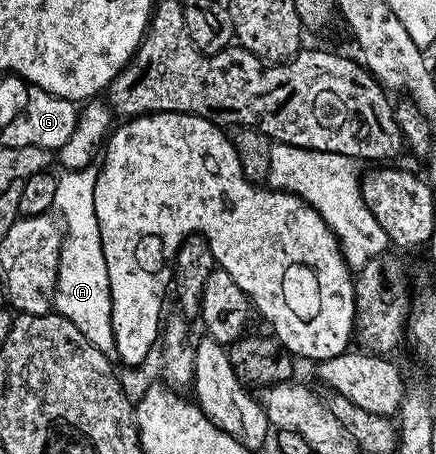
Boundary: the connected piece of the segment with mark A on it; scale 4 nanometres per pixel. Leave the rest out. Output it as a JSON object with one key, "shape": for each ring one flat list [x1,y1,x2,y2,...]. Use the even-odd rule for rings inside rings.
{"shape":[[90,164,82,170,65,170,57,179,56,213,61,213,63,237,61,253,57,256,57,289,53,296,56,313,70,318,87,336,92,346,106,352,113,350,111,324,111,294,107,280,107,264,103,260,103,244,99,220,95,216,95,180,98,167],[65,221,65,222,64,222]]}

